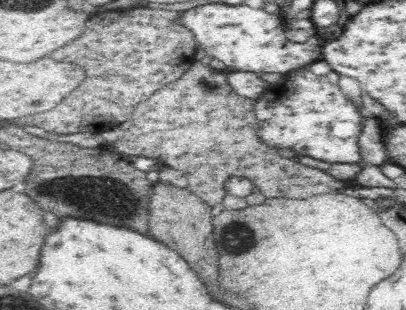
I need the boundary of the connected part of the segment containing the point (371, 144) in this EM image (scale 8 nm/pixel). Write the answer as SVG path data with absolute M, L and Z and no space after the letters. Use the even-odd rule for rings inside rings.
M363 116L362 132L358 140L361 160L378 167L387 163L386 146L384 146L384 140L380 138L382 136L380 128L382 124L376 122L376 117Z

